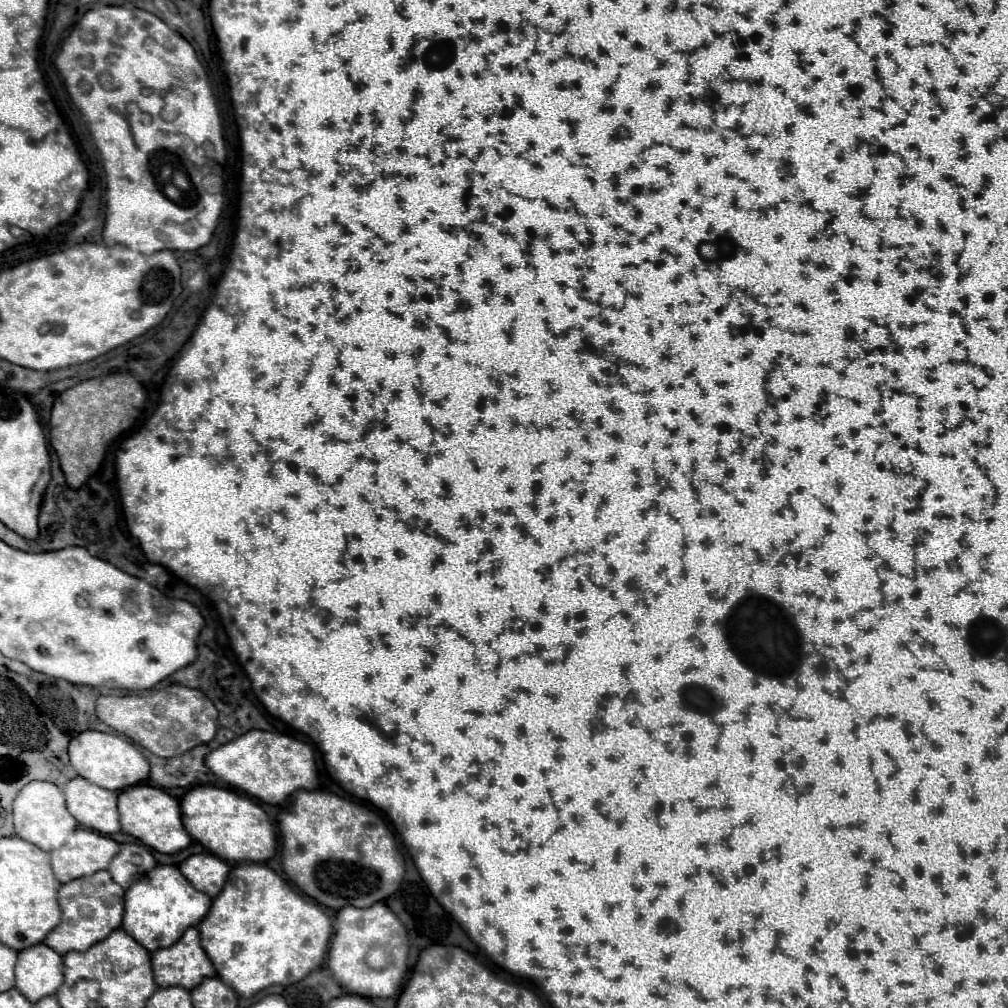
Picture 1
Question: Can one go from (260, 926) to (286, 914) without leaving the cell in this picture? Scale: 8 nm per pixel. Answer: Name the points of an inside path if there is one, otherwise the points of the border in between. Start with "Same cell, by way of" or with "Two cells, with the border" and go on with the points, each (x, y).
Same cell, by way of (271, 910)

